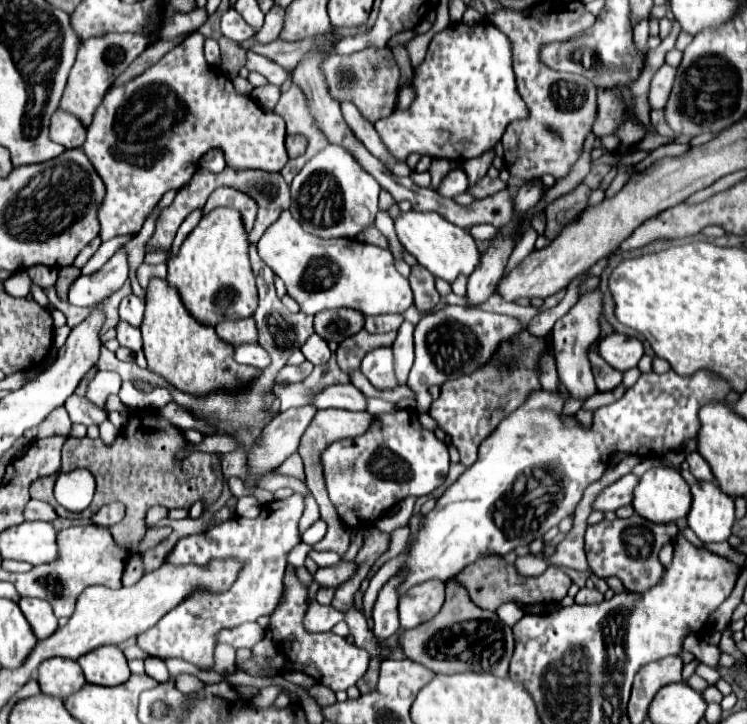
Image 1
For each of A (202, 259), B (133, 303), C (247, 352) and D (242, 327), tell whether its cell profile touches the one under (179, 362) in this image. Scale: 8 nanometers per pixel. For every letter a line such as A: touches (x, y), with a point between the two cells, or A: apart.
A: touches (185, 308)
B: touches (143, 315)
C: touches (242, 363)
D: touches (221, 339)

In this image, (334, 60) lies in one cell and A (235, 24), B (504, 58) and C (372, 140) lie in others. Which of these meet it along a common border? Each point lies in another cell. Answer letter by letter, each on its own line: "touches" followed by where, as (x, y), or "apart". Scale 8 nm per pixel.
A: apart
B: touches (385, 116)
C: touches (358, 110)

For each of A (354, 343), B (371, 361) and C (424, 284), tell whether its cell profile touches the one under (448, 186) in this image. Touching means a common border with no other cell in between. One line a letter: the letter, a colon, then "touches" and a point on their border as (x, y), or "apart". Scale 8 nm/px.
A: apart
B: apart
C: apart

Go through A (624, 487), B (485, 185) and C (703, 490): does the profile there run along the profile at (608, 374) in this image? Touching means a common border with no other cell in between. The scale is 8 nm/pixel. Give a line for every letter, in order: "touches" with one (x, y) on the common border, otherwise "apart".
A: apart
B: apart
C: apart

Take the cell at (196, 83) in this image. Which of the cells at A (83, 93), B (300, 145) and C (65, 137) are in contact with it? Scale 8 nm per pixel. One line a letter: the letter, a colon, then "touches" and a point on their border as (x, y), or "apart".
A: touches (97, 108)
B: touches (285, 147)
C: touches (85, 137)

